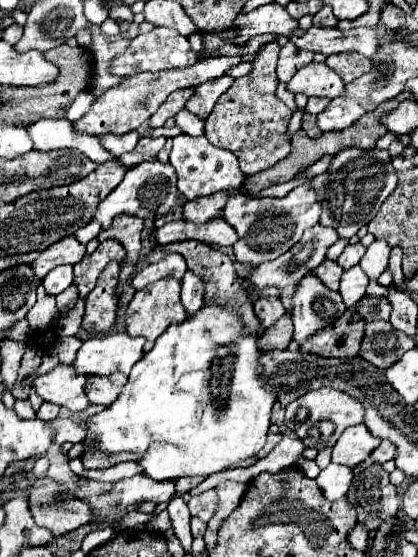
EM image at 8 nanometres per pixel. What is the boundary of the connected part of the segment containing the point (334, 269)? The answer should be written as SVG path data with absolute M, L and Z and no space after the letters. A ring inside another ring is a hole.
M325 257L325 261L323 261L317 269L313 269L311 273L313 273L313 275L317 275L317 279L321 279L321 283L323 283L325 287L329 287L329 289L337 291L343 269L341 269L335 261L331 261L329 257Z

